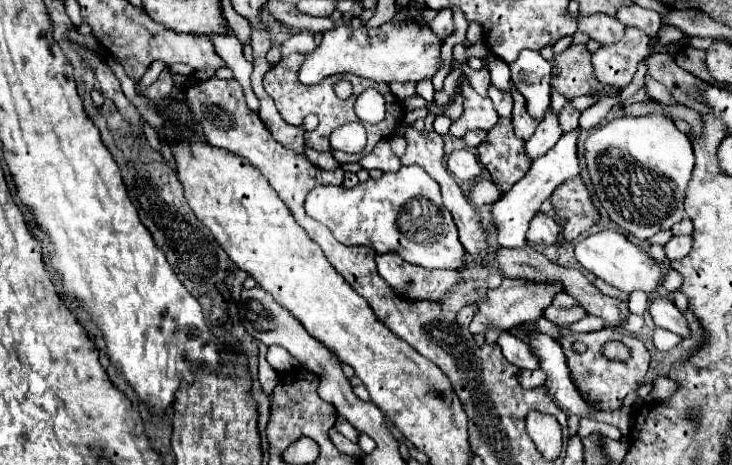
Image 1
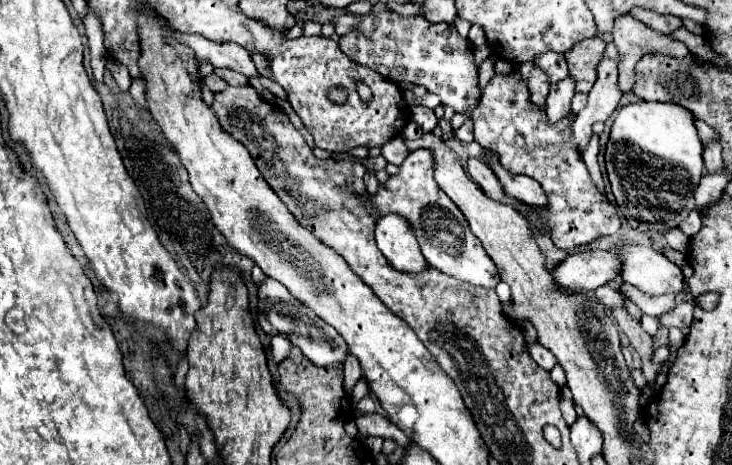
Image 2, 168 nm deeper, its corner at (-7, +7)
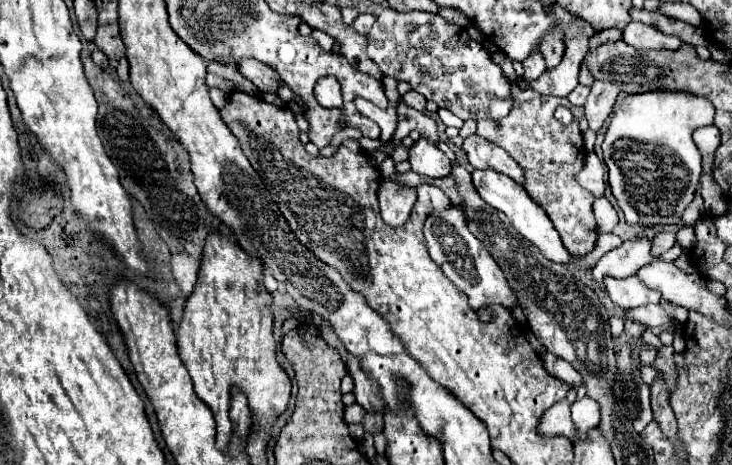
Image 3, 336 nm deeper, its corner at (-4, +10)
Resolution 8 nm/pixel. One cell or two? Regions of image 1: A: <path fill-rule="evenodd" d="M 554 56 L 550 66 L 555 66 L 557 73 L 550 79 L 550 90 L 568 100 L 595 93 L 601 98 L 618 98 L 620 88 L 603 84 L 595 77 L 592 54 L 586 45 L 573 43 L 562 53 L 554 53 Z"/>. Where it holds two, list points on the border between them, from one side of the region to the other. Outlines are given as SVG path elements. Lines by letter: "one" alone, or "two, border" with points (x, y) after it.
A: one

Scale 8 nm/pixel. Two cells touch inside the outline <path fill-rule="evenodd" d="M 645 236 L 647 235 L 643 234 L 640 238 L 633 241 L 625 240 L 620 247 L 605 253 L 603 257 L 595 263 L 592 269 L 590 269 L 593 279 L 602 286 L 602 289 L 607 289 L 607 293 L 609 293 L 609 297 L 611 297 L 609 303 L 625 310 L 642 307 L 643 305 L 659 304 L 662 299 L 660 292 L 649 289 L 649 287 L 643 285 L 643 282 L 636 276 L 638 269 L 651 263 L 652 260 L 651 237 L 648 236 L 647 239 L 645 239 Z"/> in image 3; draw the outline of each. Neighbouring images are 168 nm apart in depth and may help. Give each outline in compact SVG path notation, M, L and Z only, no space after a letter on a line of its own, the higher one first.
M645 234L633 241L625 240L620 247L605 253L592 267L592 277L600 286L604 277L636 276L638 269L651 263L651 237Z
M637 276L625 278L604 277L602 289L607 289L612 305L617 305L625 310L643 305L659 304L661 293L649 289Z

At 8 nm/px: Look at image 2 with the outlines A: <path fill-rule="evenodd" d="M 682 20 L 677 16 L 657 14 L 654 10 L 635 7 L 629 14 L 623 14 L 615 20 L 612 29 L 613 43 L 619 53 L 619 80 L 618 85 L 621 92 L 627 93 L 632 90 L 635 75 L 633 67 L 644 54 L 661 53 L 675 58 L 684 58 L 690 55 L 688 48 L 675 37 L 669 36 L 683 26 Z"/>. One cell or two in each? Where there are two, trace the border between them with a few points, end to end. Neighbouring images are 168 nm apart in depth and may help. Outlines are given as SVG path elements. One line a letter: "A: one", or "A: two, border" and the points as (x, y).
A: two, border (629, 12), (650, 27), (668, 35)

